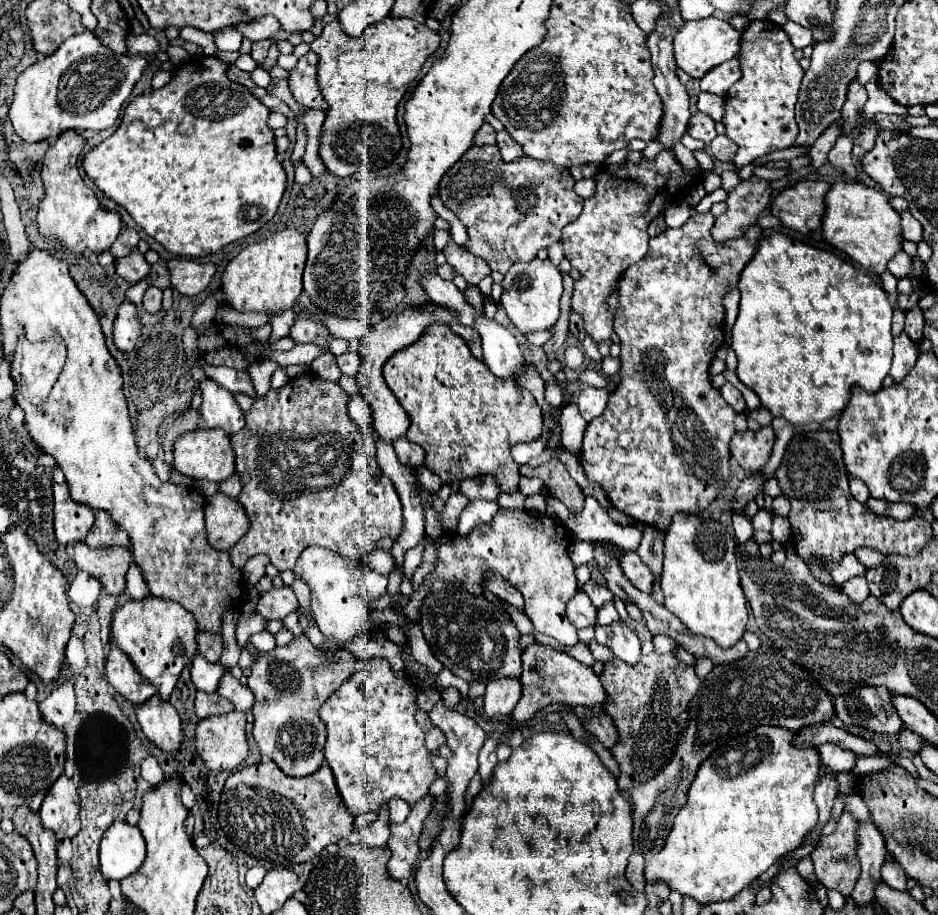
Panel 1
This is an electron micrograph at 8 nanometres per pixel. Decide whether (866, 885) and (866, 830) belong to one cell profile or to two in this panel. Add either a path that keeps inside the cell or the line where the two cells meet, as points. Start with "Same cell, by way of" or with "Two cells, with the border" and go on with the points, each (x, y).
Same cell, by way of (873, 880), (875, 840)

